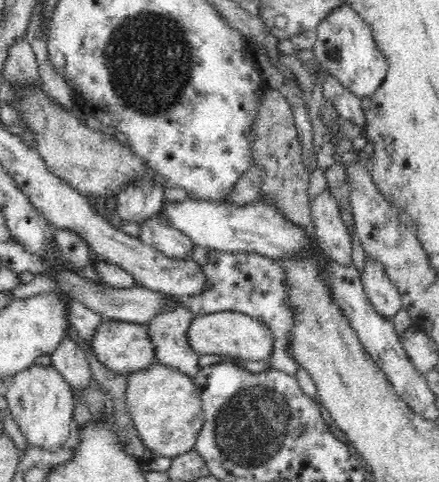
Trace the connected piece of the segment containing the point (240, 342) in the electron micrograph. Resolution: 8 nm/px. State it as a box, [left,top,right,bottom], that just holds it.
[188,312,275,361]

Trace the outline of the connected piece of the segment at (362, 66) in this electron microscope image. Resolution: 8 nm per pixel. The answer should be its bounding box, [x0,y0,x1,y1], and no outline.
[312,1,389,99]

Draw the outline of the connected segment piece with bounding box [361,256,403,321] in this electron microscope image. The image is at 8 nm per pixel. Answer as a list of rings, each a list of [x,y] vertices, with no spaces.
[[[366,256],[361,280],[366,297],[374,309],[378,310],[382,317],[392,321],[392,318],[403,308],[403,303],[400,292],[389,280],[382,264]]]

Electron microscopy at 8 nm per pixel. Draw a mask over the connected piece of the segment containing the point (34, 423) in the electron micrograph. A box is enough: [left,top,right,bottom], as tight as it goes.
[2,363,74,450]

